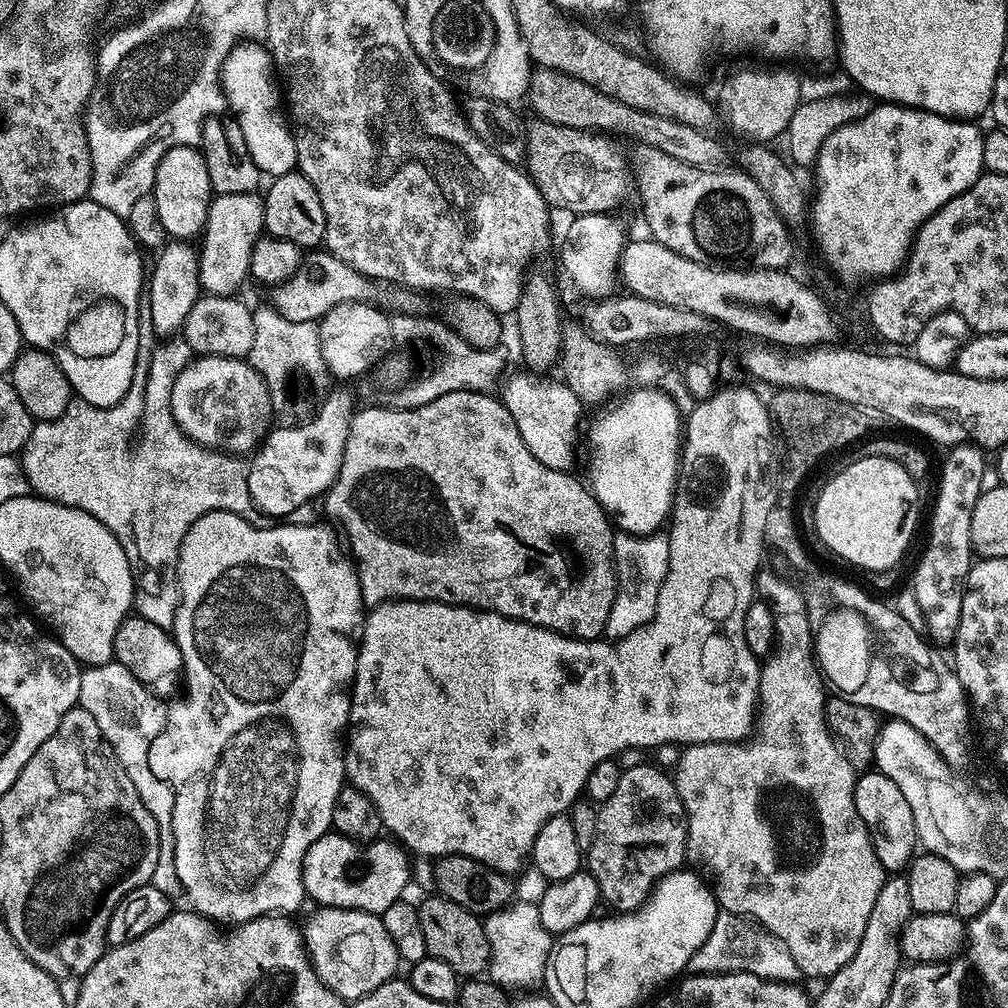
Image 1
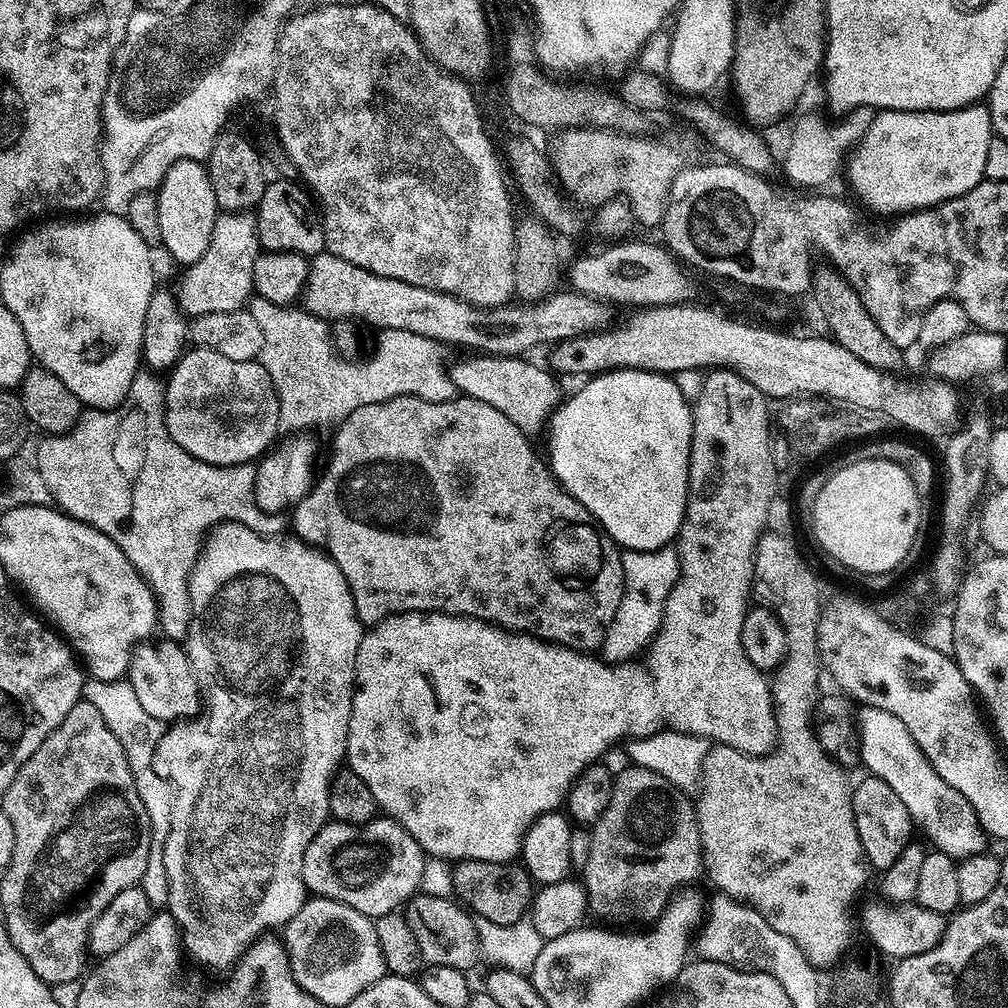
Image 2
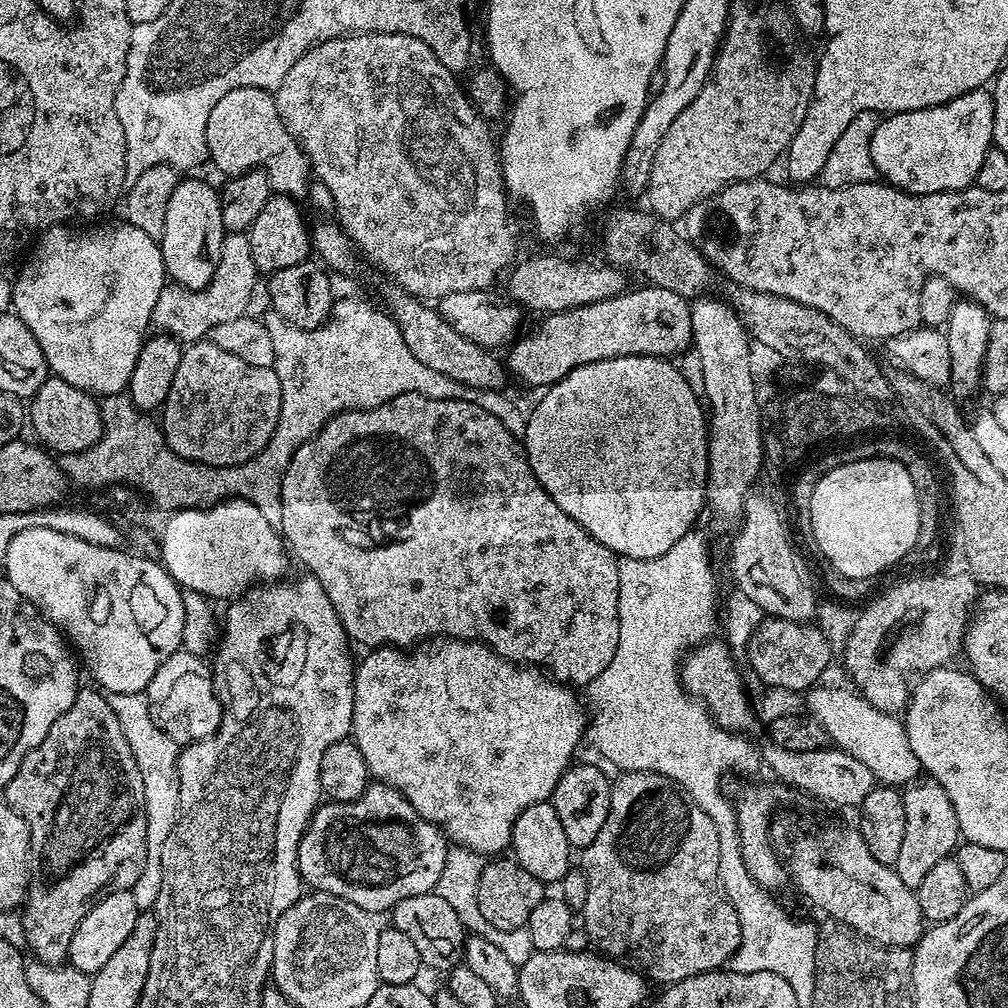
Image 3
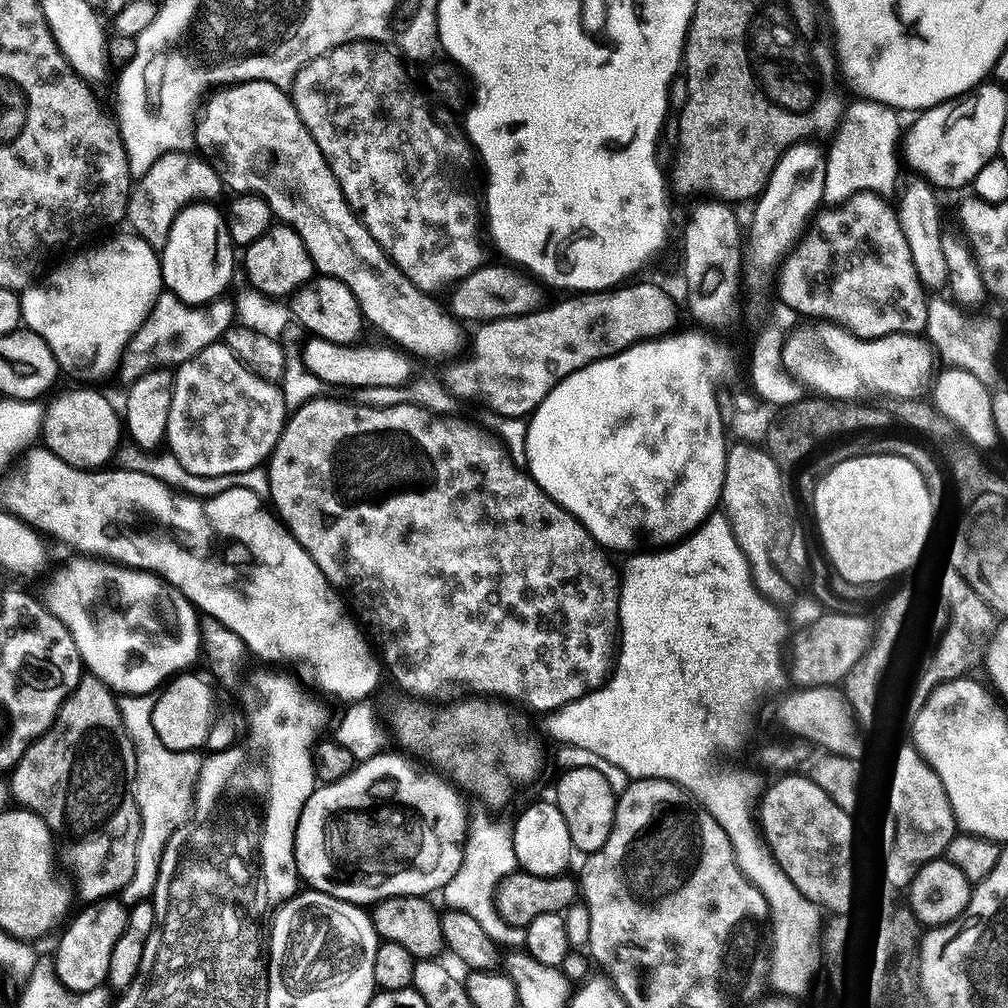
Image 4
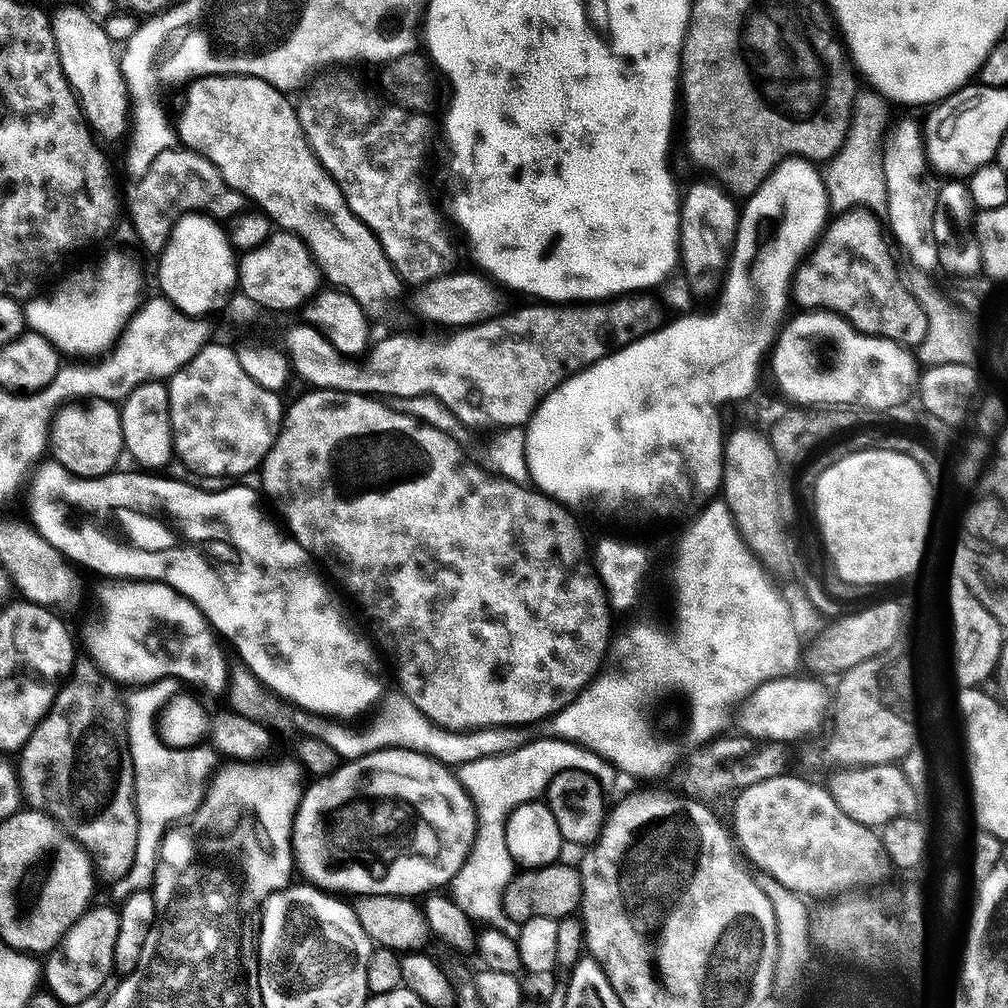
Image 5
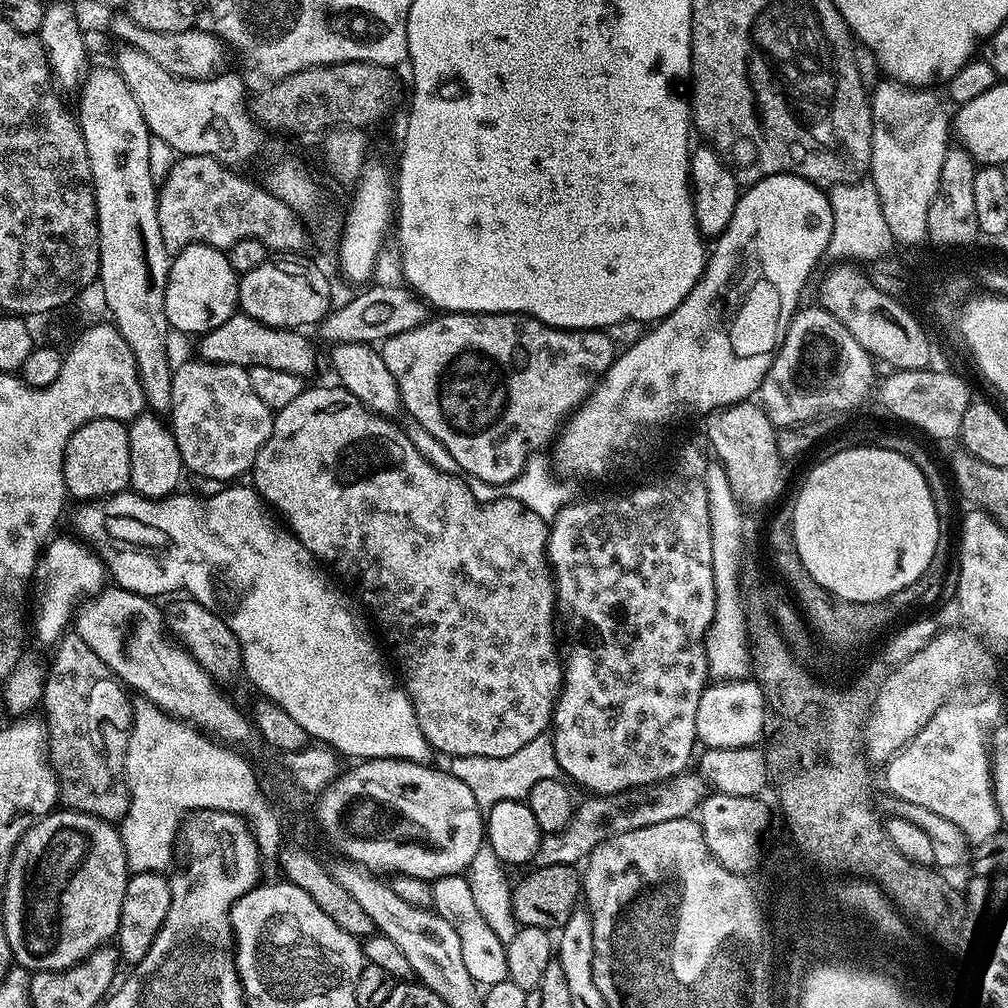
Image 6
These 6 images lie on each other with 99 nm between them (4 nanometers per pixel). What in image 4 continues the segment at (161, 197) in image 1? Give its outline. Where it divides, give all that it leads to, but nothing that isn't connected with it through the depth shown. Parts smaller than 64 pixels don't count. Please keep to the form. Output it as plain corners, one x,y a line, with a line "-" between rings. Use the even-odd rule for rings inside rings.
193,202
178,213
170,226
166,246
159,253
164,288
193,305
207,305
221,297
232,278
234,245
228,236
226,216
208,203
212,202

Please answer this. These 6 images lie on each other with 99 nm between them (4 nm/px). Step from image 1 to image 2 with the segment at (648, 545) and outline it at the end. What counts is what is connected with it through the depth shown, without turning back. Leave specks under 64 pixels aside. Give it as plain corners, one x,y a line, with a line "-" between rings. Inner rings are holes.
675,547
659,548
653,552
629,552
622,555
624,593
618,602
618,614
606,630
602,659
605,664
622,664
637,659
640,651
651,645
664,621
664,607
671,590
680,581
680,554

